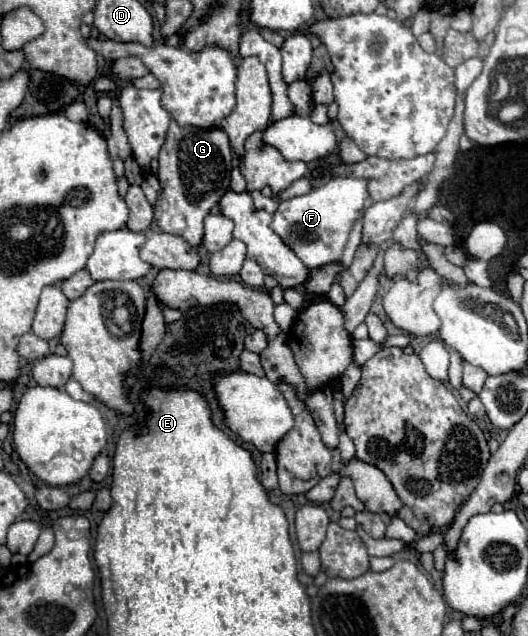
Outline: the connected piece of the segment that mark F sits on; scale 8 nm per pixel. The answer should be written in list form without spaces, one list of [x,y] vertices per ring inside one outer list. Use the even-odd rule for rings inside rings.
[[[332,177],[326,185],[288,201],[282,201],[274,213],[272,229],[292,247],[296,255],[310,267],[318,269],[338,261],[342,255],[352,223],[364,209],[368,199],[366,179],[356,177]]]

